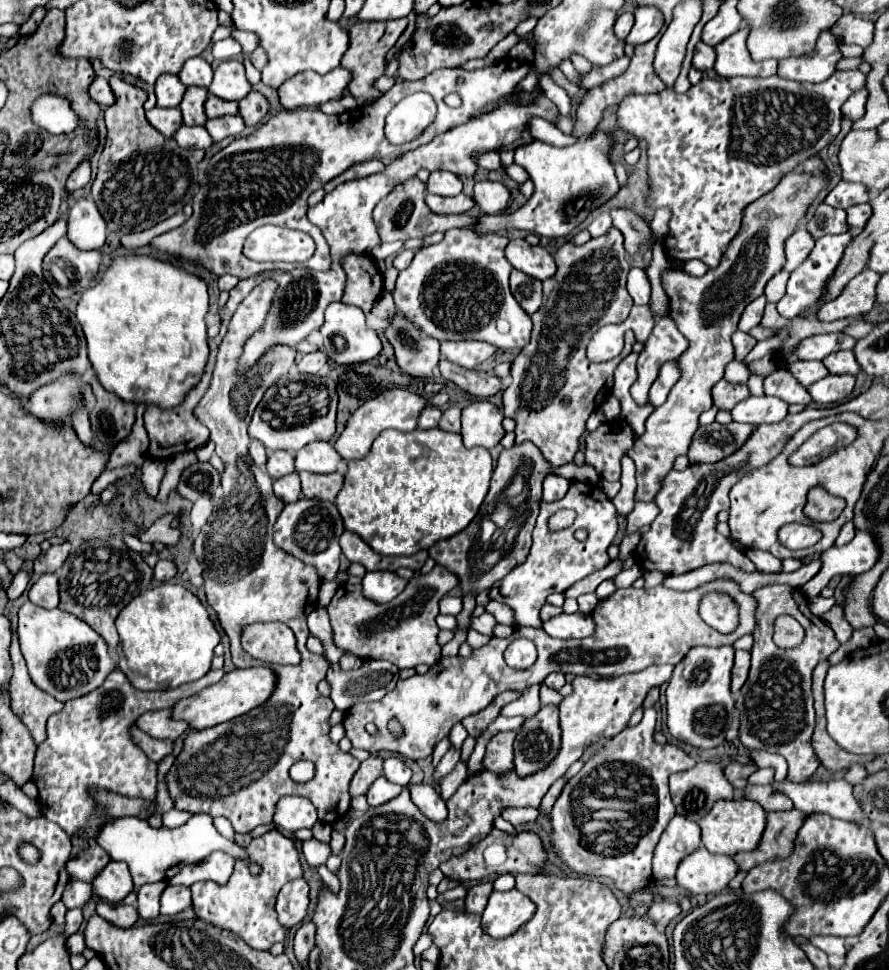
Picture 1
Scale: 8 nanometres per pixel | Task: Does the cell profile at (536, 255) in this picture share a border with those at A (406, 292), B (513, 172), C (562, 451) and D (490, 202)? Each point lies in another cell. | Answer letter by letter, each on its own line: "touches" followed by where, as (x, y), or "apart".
A: touches (506, 257)
B: apart
C: touches (555, 263)
D: apart

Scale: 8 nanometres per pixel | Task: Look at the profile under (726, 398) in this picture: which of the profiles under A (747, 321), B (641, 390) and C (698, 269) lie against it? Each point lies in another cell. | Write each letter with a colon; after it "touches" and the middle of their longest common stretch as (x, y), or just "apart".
A: apart
B: apart
C: apart

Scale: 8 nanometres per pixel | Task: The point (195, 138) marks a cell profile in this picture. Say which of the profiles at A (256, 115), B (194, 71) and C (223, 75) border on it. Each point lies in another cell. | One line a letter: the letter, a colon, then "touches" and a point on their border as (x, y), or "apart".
A: apart
B: apart
C: apart

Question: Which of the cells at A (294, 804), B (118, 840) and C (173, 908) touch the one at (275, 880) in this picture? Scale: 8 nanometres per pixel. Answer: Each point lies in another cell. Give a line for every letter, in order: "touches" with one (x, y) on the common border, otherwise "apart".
A: touches (284, 831)
B: touches (243, 856)
C: touches (191, 896)

